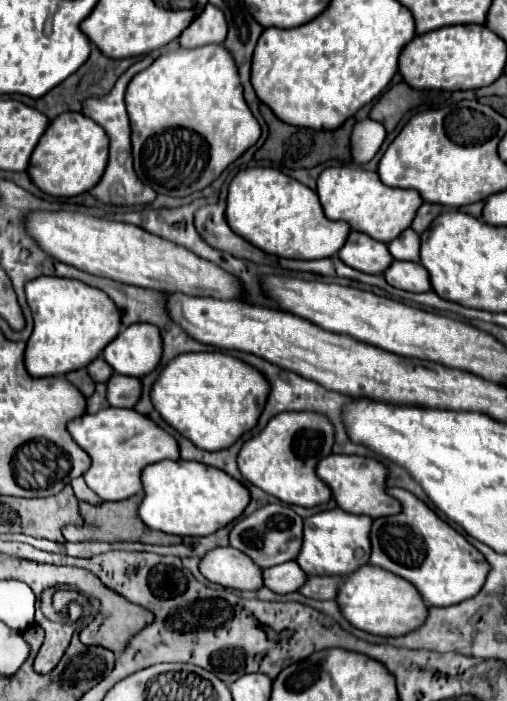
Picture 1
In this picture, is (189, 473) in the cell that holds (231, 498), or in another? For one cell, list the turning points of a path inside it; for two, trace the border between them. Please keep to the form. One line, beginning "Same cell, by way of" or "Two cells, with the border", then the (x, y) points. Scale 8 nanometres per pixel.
Same cell, by way of (231, 500)

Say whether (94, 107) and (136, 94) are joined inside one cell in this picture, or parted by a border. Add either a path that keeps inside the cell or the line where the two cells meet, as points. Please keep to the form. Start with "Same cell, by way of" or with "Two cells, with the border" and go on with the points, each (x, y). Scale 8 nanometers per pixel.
Two cells, with the border (155, 60), (151, 66), (148, 66), (143, 72), (136, 74), (130, 80), (125, 95), (126, 108), (130, 119), (133, 165), (138, 177)

